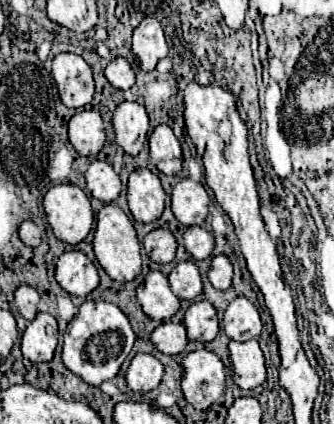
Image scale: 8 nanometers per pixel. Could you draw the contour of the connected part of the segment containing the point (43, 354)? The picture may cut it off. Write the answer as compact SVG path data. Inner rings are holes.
M38 313L22 333L22 355L32 363L46 363L58 345L58 323L50 313Z

